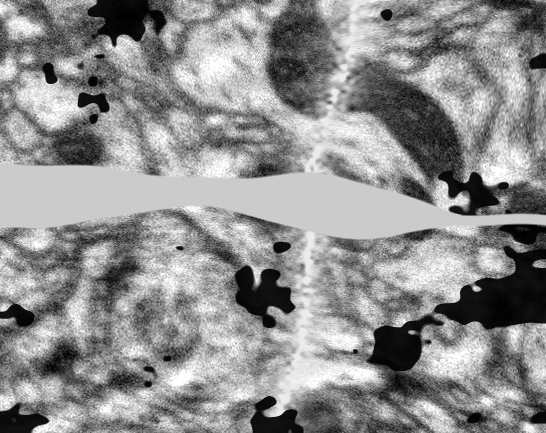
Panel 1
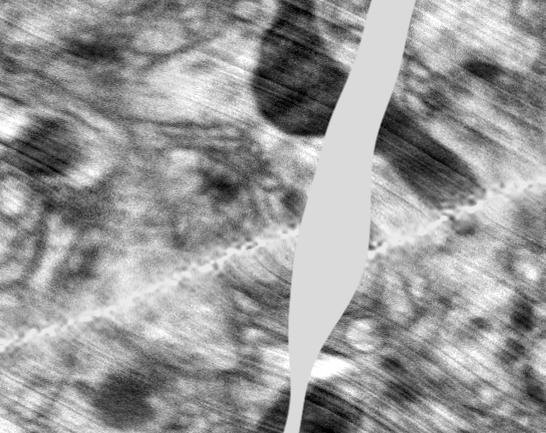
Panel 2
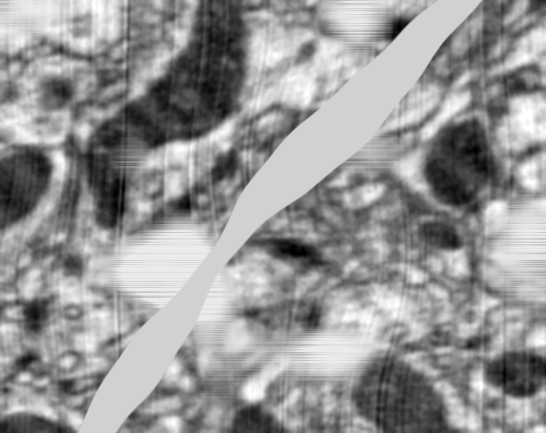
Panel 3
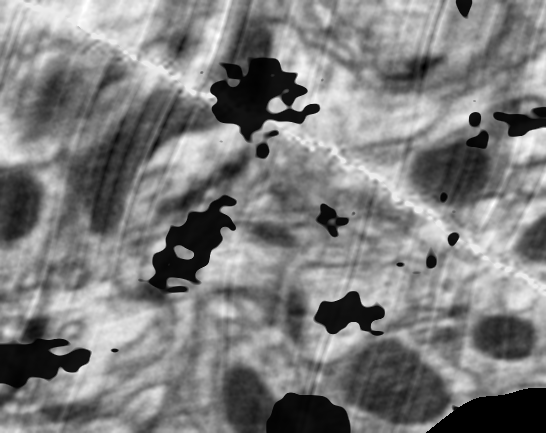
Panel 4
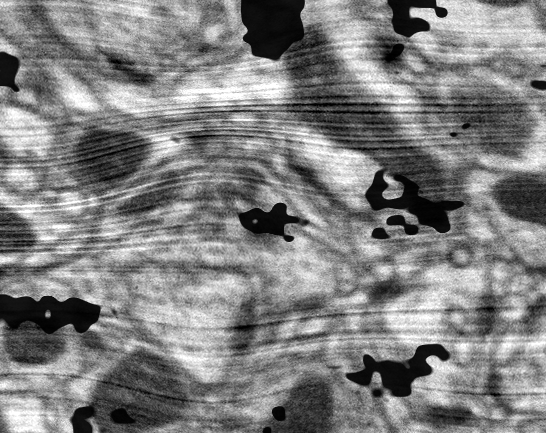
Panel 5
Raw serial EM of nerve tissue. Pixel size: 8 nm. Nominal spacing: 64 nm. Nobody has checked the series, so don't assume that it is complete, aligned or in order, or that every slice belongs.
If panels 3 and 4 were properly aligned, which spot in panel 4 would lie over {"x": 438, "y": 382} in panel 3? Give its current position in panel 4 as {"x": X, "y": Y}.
{"x": 429, "y": 356}

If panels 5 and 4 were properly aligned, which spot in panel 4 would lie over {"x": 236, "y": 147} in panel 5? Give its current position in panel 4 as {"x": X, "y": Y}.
{"x": 293, "y": 162}

